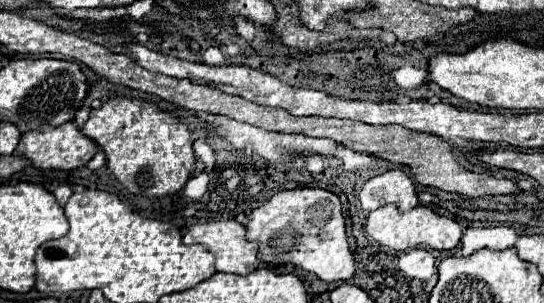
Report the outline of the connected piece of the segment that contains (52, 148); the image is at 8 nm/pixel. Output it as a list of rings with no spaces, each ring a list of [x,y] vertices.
[[[64,123],[60,127],[42,127],[42,129],[34,129],[34,131],[26,131],[22,133],[22,139],[16,147],[16,155],[26,155],[34,167],[38,169],[78,169],[82,165],[86,165],[98,151],[98,145],[88,139],[74,123]]]

